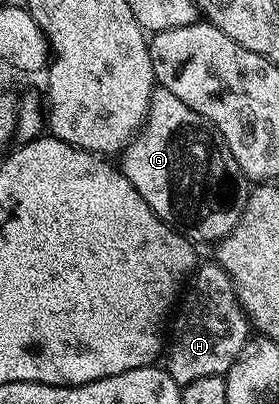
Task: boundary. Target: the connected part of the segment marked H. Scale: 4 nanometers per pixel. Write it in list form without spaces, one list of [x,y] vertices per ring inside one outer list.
[[[216,262],[204,264],[192,273],[184,289],[181,309],[179,304],[176,309],[177,317],[175,312],[171,320],[167,351],[163,356],[165,371],[182,386],[195,382],[195,378],[224,376],[235,362],[239,350],[243,350],[243,346],[251,338],[249,317],[241,309],[227,270],[223,270],[223,266]]]

